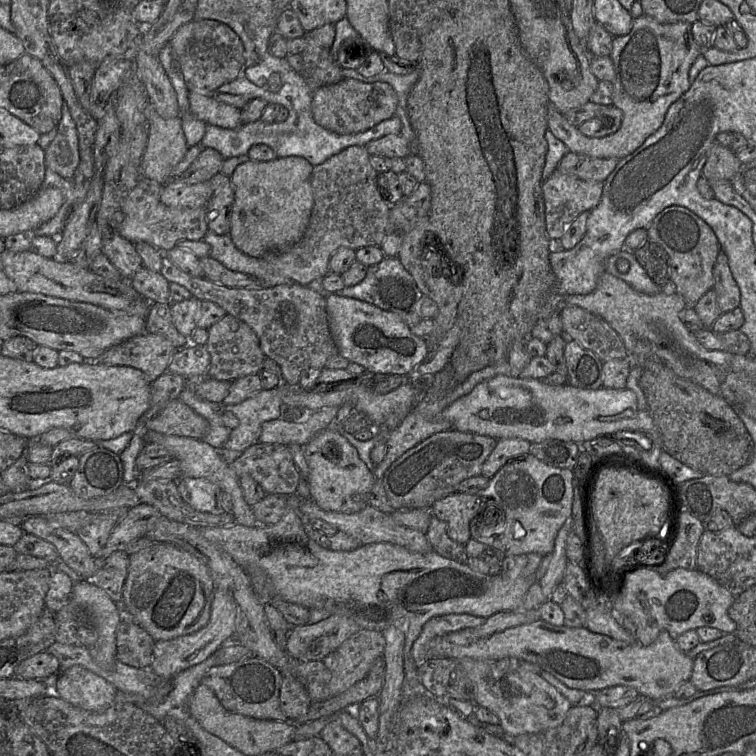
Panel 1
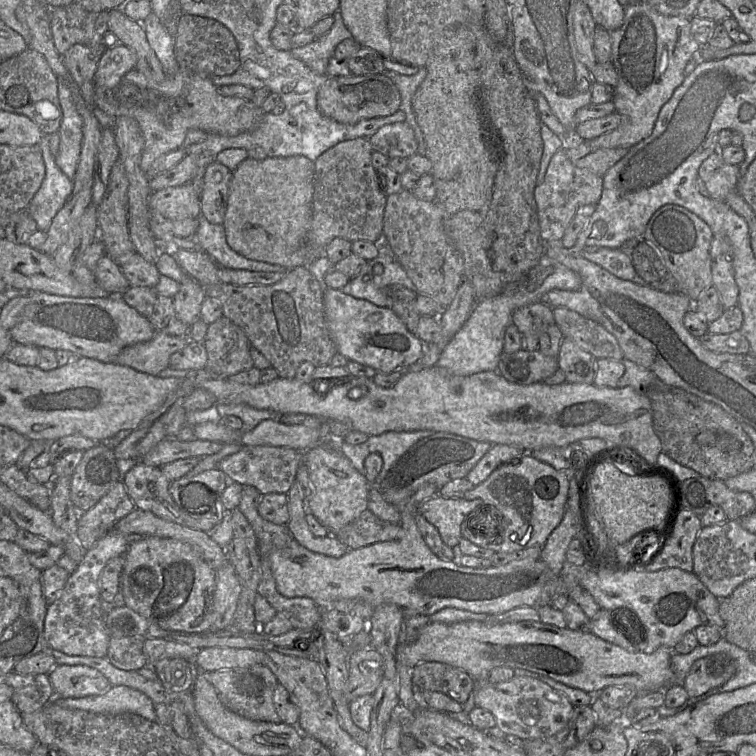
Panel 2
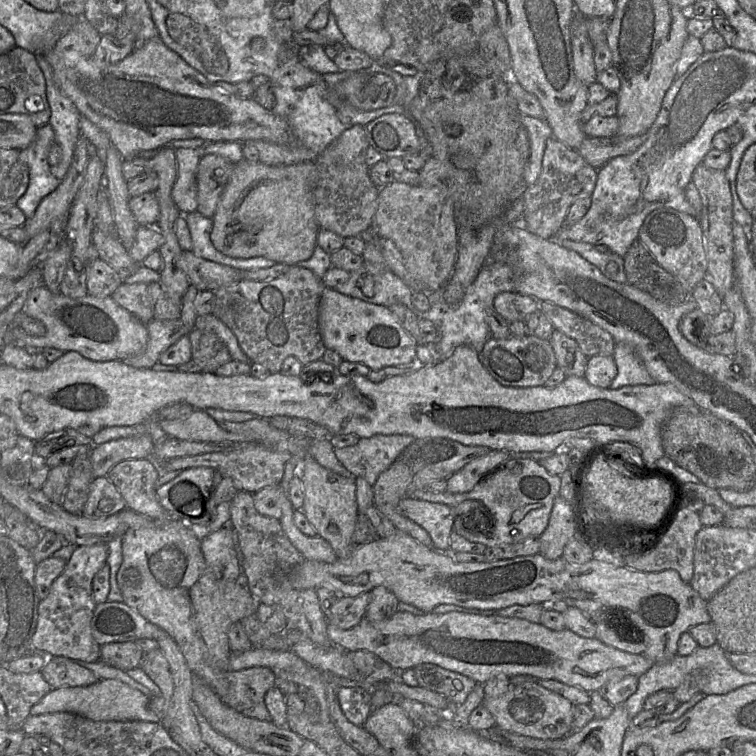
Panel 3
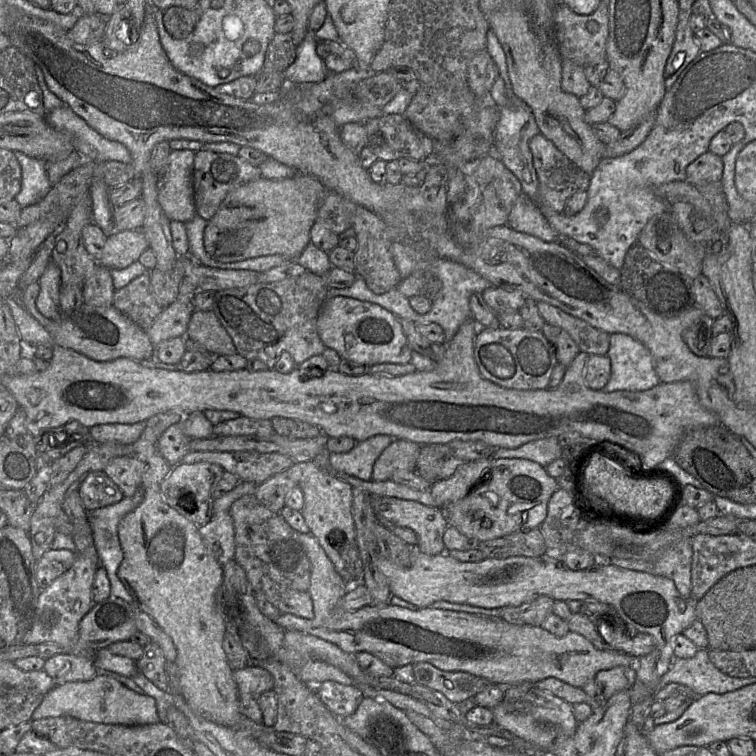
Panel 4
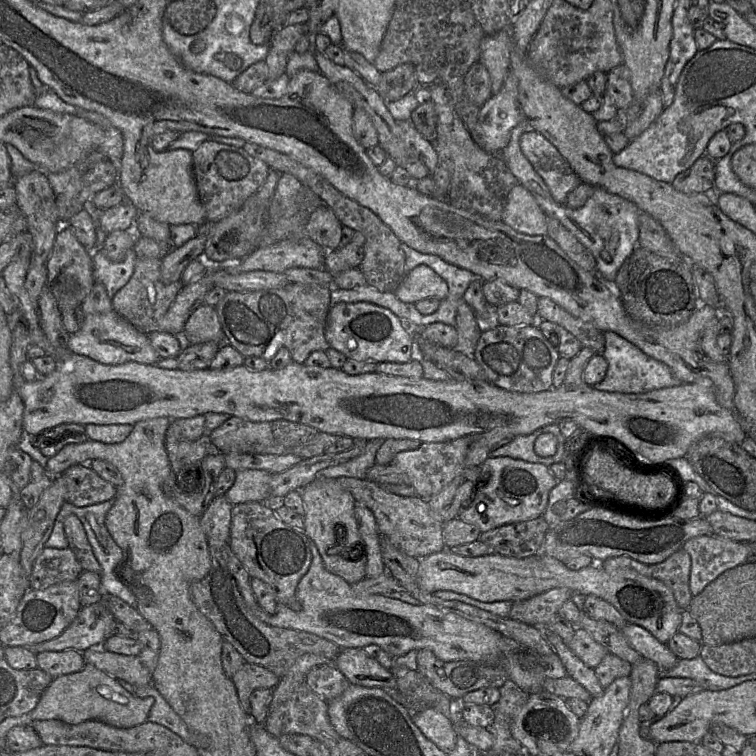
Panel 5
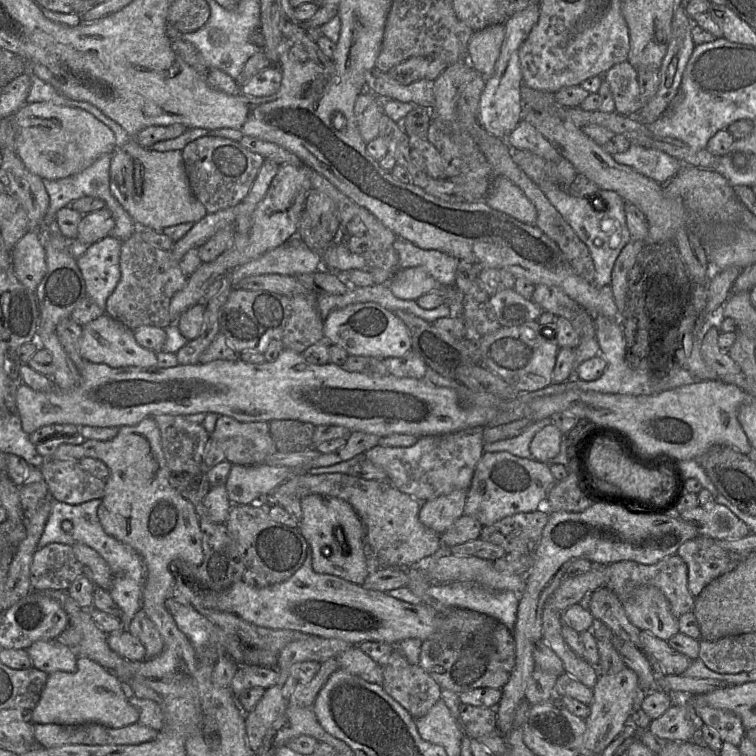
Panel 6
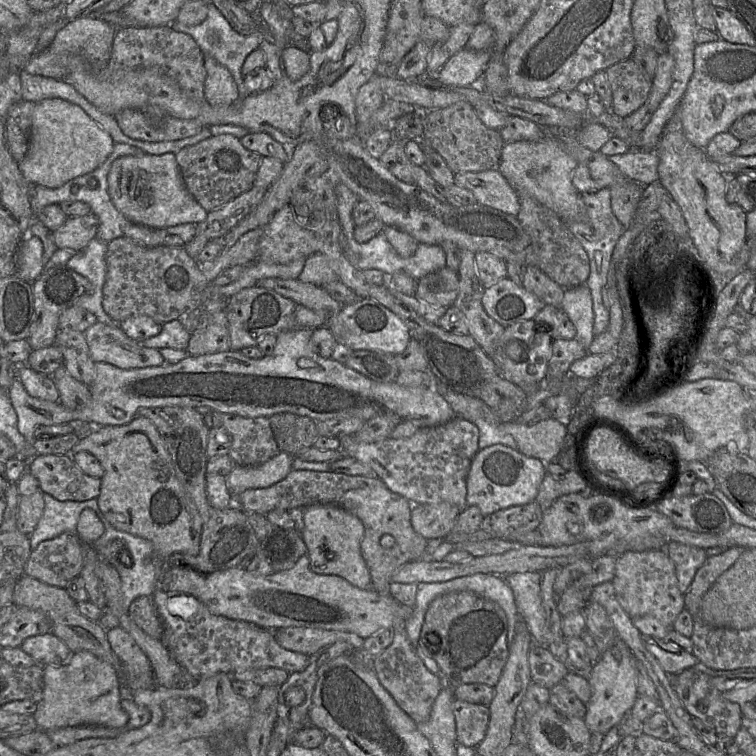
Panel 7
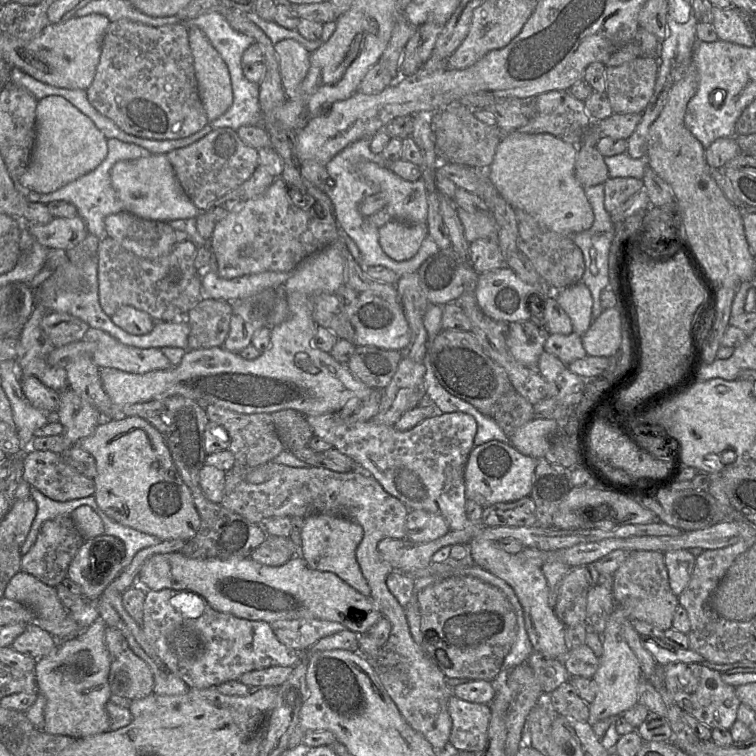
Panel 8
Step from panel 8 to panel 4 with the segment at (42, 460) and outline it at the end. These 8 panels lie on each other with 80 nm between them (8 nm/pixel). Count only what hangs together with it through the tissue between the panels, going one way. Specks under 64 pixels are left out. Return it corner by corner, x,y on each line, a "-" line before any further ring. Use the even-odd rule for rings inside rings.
92,472
78,488
86,511
113,505
123,499
121,490
102,472

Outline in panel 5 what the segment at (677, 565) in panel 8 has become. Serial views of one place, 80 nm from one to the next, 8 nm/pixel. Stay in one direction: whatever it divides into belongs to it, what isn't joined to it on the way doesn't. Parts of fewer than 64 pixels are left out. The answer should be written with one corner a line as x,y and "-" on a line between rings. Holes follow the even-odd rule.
702,535
689,539
683,544
682,549
684,549
691,558
689,590
693,597
698,595
719,575
747,562
751,556
751,549
748,543
738,542
716,535

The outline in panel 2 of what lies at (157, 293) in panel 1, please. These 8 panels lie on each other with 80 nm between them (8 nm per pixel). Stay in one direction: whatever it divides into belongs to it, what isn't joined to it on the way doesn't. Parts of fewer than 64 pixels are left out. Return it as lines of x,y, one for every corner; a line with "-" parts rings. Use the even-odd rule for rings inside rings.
136,252
123,256
118,265
129,286
155,288
160,280
155,265
147,262

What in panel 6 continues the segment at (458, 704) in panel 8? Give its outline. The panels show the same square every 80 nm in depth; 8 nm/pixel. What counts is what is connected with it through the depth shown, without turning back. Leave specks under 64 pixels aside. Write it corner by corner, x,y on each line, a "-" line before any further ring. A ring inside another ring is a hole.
460,704
460,722
466,735
470,739
479,739
496,730
496,711
491,707
478,707
469,704

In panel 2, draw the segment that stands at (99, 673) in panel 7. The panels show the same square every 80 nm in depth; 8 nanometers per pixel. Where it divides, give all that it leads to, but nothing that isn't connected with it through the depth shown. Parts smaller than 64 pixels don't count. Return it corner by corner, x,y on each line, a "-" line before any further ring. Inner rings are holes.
123,685
111,686
101,695
83,698
55,696
53,703
68,709
85,710
97,714
137,714
149,721
157,721
154,704
144,693

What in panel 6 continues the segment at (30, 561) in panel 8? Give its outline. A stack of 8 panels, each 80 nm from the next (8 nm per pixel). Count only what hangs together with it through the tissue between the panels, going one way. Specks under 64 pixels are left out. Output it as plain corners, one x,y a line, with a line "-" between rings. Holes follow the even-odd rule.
50,543
36,550
30,566
33,590
67,590
75,579
83,575
72,546

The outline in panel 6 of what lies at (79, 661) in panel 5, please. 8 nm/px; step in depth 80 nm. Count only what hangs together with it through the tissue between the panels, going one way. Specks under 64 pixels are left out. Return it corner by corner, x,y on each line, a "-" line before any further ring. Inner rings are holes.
39,640
26,649
33,666
51,674
57,671
74,672
78,655
57,640

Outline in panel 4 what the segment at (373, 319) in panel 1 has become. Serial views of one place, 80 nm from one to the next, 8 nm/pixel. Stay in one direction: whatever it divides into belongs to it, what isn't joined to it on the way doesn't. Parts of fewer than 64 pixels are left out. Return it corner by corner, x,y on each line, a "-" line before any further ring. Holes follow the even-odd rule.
347,297
327,298
317,318
317,331
326,348
335,350
342,359
364,366
407,364
412,349
398,319
383,307

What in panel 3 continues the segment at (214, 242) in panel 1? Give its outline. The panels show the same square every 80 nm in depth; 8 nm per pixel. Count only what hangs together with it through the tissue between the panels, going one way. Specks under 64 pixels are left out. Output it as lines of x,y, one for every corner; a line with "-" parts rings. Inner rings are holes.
196,211
179,216
174,221
173,229
182,251
191,250
196,256
205,260
239,270
264,269
276,264
263,257
233,258
219,252
210,239
212,220

